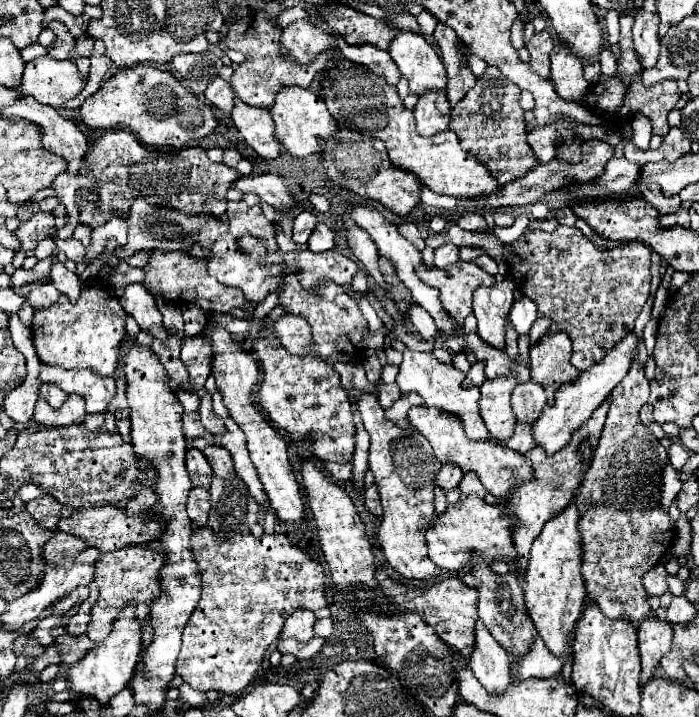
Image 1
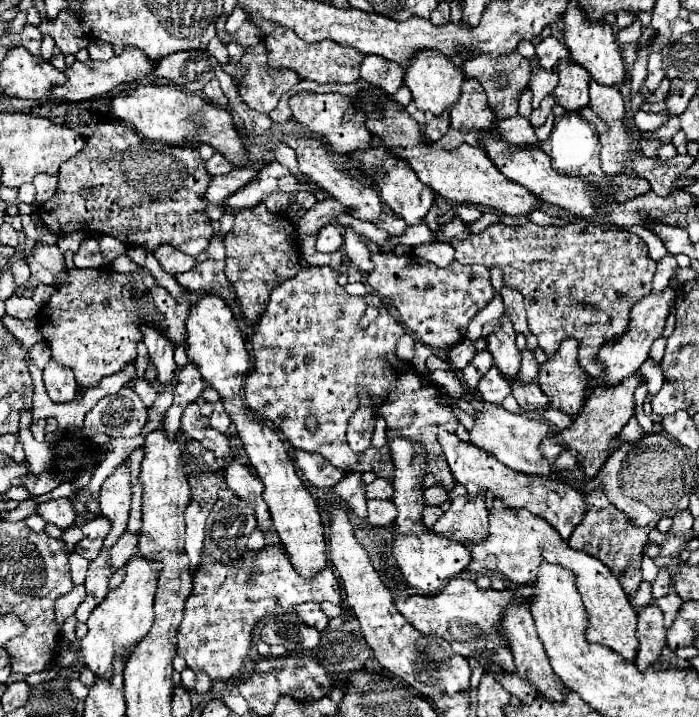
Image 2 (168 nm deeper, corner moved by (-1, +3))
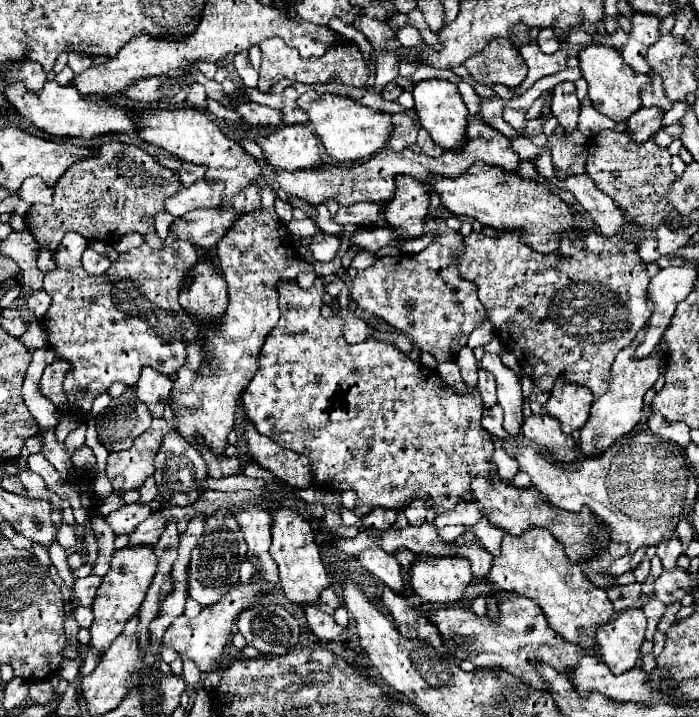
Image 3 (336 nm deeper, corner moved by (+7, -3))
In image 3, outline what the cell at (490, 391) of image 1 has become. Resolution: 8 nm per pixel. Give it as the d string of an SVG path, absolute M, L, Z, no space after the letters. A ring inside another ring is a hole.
M479 369L479 393L481 393L481 399L485 403L485 407L493 407L497 403L497 397L495 397L495 377L493 373L485 371L485 369Z

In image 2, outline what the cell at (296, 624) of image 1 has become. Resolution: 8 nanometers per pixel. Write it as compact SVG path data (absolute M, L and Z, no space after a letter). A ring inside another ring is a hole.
M305 603L305 605L297 607L297 617L299 617L305 625L315 627L317 631L323 631L323 629L327 627L327 621L329 621L329 617L323 615L323 611L319 609L317 603Z

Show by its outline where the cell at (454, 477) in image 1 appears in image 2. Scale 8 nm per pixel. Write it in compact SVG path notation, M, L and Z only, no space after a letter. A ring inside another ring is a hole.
M435 483L425 489L425 503L427 505L441 505L445 501L449 501L449 491L441 483Z

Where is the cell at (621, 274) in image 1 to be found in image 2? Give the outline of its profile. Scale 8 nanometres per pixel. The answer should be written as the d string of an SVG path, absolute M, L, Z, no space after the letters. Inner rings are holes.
M587 221L569 223L565 227L541 227L535 223L525 223L525 227L509 227L497 223L465 241L451 241L451 245L455 247L455 259L459 263L479 263L485 267L495 265L503 271L503 283L523 293L529 331L537 337L539 347L547 355L553 355L563 339L575 337L579 341L579 365L589 375L597 375L597 371L601 371L595 359L597 347L605 343L605 339L621 335L625 323L629 321L631 307L651 293L651 279L655 273L655 261L647 255L647 245L641 237L625 229L603 229Z

